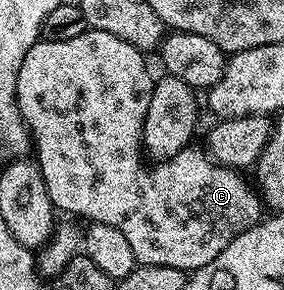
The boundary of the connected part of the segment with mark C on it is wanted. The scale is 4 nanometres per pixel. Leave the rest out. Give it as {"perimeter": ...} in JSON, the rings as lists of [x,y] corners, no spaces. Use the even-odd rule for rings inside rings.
{"perimeter":[[[89,28],[80,36],[72,36],[72,40],[52,40],[51,42],[40,40],[32,44],[32,48],[28,48],[28,56],[24,56],[24,64],[20,64],[20,72],[16,76],[18,111],[30,132],[32,154],[36,159],[38,171],[44,176],[44,188],[48,188],[48,196],[52,200],[55,211],[62,213],[63,210],[66,213],[63,215],[73,216],[75,219],[86,218],[87,223],[112,224],[112,228],[118,229],[127,238],[128,244],[132,244],[132,252],[138,263],[143,266],[163,266],[193,272],[204,268],[204,264],[212,264],[212,260],[216,260],[216,256],[220,256],[220,252],[224,252],[224,248],[228,248],[228,244],[232,244],[236,236],[240,236],[245,230],[261,222],[264,217],[264,203],[248,178],[246,183],[246,178],[242,175],[245,173],[228,166],[219,166],[202,148],[199,150],[187,148],[176,152],[176,156],[151,165],[151,170],[145,166],[147,163],[144,161],[142,149],[142,125],[155,84],[155,79],[150,78],[150,70],[146,67],[146,58],[147,55],[132,44],[128,44],[128,40],[120,40],[120,36],[112,36],[112,32],[100,32]]]}

